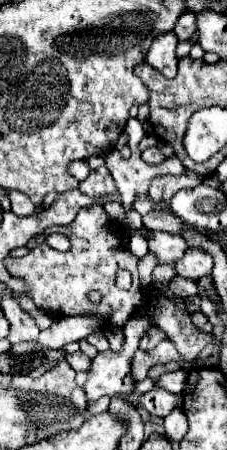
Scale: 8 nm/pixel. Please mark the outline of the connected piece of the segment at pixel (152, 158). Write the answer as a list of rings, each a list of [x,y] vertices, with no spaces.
[[[147,148],[141,158],[147,162],[147,164],[161,164],[165,160],[165,154],[159,150],[159,148]]]

